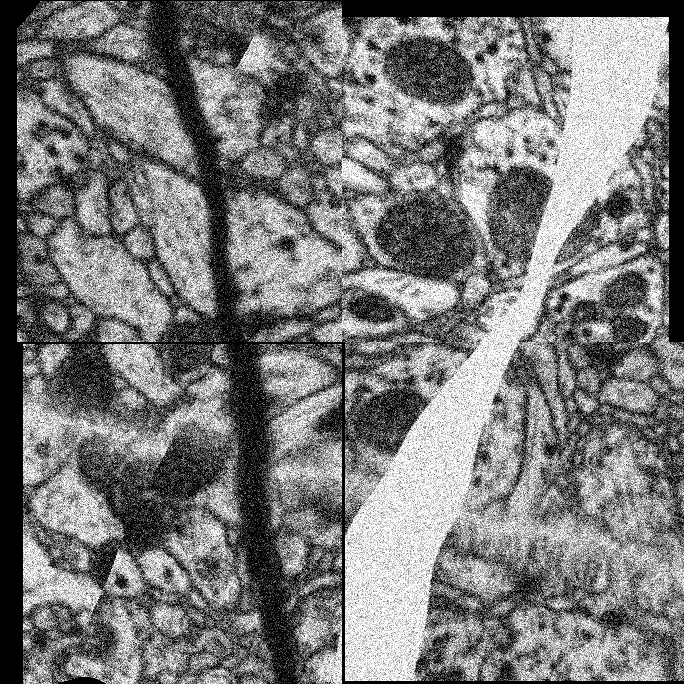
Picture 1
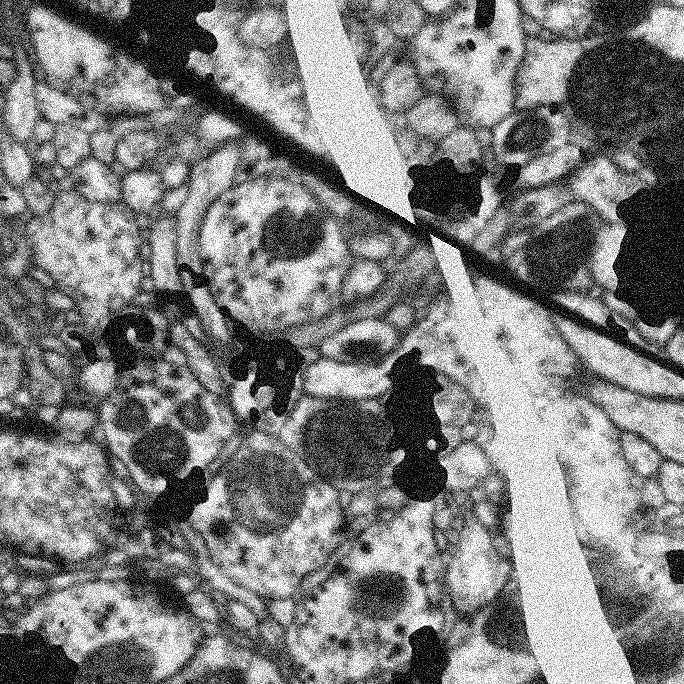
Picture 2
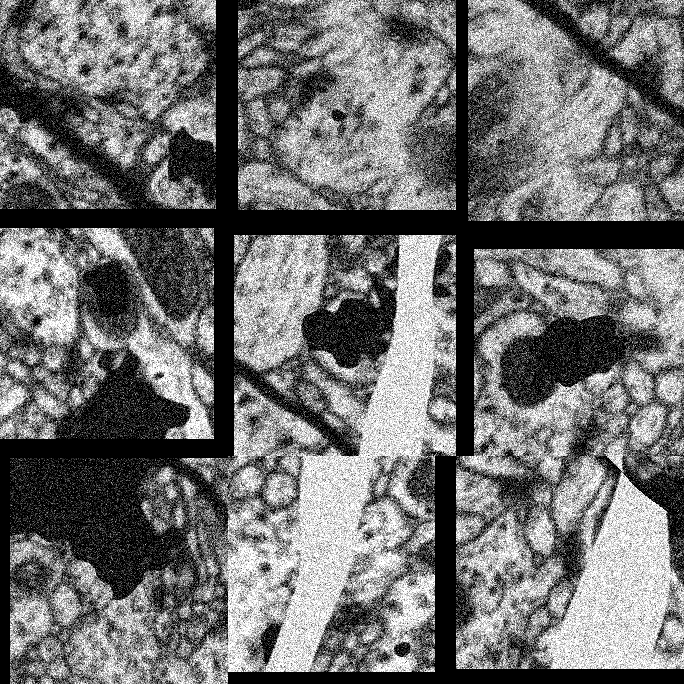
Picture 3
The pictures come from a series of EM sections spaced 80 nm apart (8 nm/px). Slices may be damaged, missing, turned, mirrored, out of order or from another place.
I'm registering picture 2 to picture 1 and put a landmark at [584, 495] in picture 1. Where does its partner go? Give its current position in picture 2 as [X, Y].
[131, 226]

